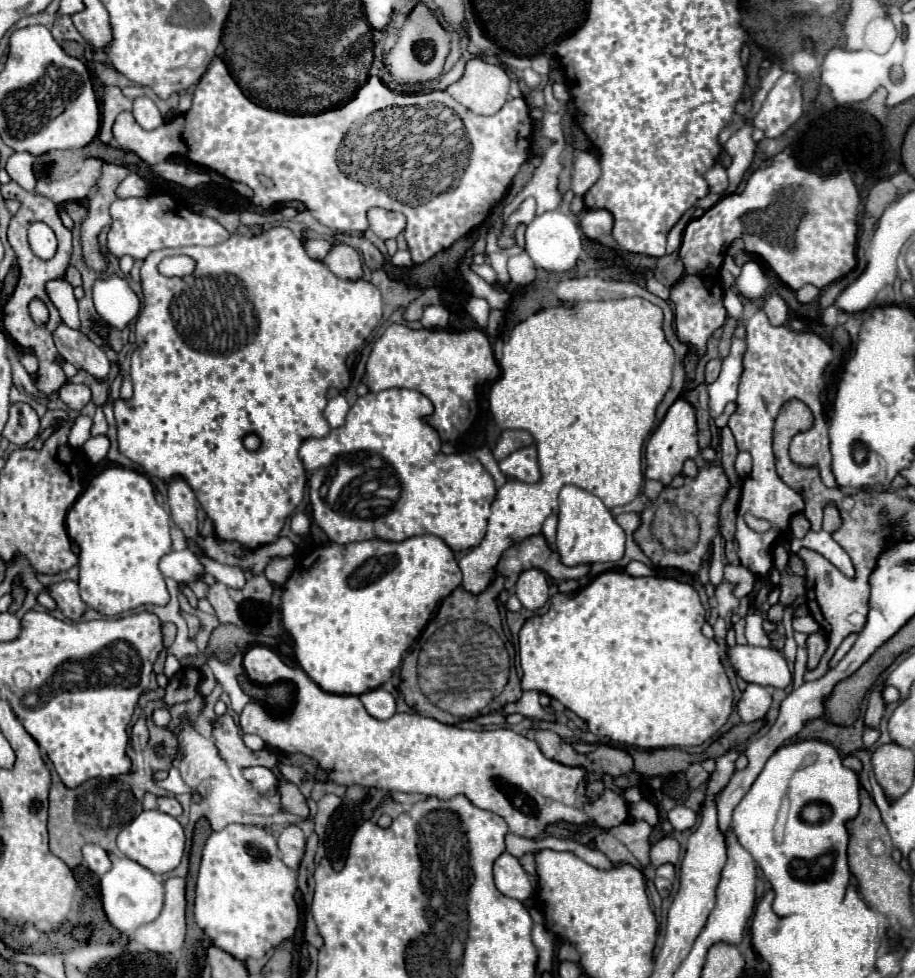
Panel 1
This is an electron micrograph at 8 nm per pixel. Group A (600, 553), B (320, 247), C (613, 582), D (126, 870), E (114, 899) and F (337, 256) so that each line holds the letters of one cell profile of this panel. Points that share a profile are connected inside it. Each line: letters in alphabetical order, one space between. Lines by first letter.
A
B
C
D E
F

